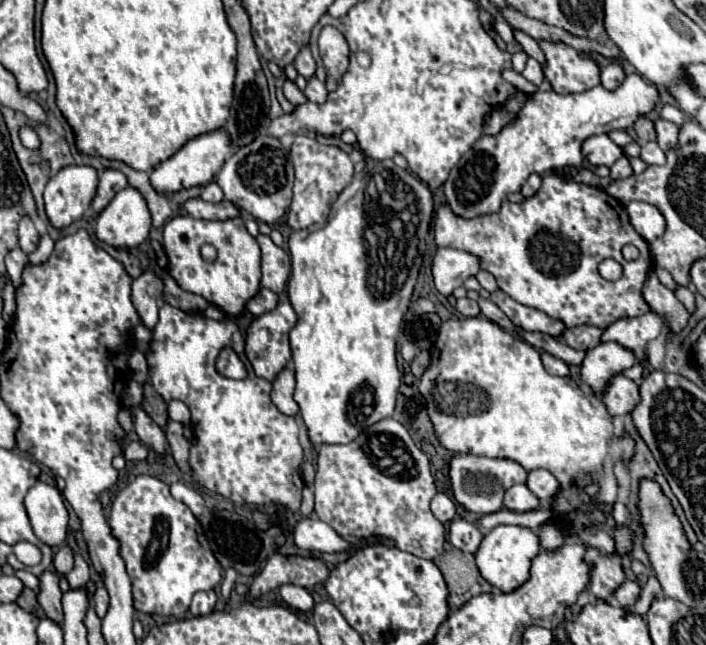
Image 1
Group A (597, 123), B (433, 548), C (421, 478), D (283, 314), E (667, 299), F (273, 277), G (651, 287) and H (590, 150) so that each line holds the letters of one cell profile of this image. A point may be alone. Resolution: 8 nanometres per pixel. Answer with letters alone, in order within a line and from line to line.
A
B C
D
E G
F
H

